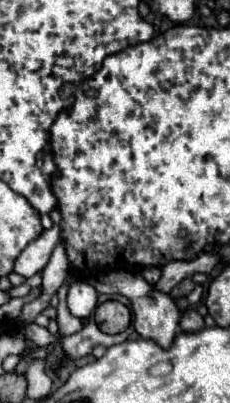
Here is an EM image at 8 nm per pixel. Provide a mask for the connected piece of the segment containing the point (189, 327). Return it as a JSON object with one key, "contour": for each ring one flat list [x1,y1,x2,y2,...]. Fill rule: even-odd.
{"contour":[[185,310,179,326,181,326,183,332,195,332,195,330,201,330,205,324,203,324,203,318,197,310]]}

